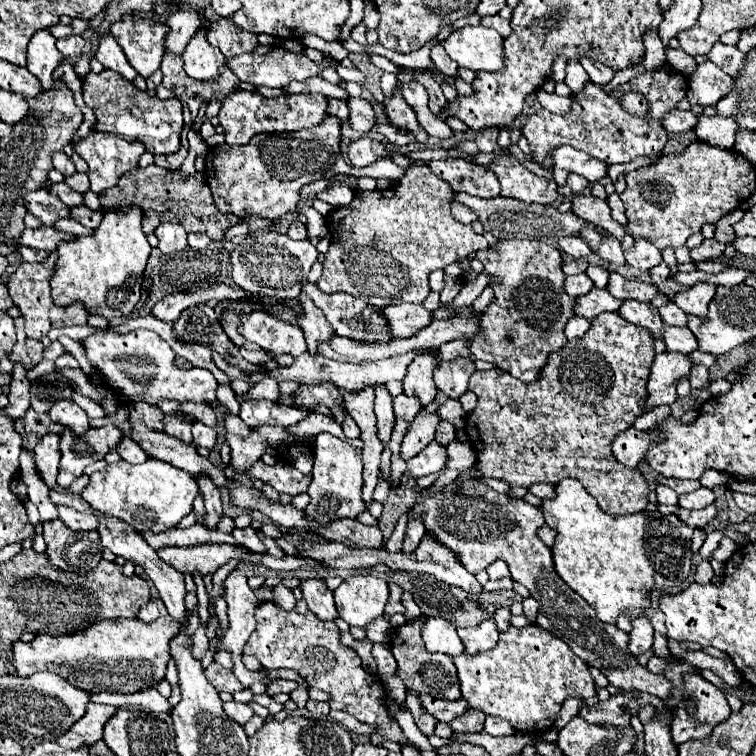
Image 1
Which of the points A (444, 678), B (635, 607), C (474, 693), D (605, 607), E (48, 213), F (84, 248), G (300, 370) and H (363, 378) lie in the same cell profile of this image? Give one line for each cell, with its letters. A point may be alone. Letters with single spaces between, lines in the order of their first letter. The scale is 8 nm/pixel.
A
B D
C
E
F
G H

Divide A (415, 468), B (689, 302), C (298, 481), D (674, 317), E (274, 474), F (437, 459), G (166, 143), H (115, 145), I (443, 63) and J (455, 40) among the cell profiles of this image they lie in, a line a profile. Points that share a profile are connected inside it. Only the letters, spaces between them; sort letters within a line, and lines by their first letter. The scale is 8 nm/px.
A F
B
C E
D
G
H
I
J

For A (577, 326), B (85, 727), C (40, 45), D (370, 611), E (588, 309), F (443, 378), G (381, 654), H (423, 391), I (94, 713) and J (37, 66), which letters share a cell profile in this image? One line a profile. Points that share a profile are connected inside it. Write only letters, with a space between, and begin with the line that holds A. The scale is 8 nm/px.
A
B I
C J
D
E
F
G
H

